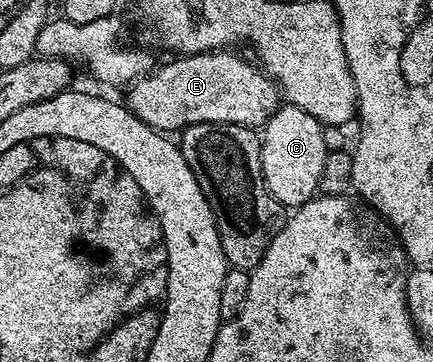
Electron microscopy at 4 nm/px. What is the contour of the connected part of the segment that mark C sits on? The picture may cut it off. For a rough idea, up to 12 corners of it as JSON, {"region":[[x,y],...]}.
{"region":[[291,105],[263,124],[260,173],[285,209],[317,194],[322,124]]}

